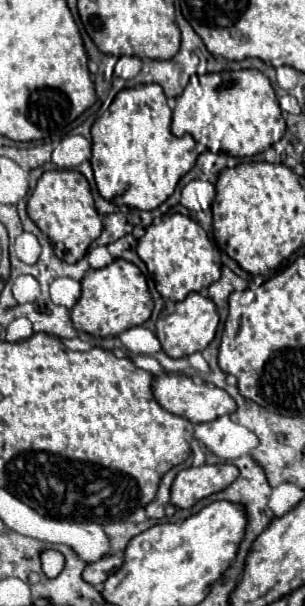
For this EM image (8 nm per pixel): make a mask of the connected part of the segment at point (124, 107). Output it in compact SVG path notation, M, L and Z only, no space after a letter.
M156 83L120 91L108 111L94 121L90 163L98 191L106 201L116 201L130 193L132 209L152 211L174 193L180 177L194 167L198 151L192 137L174 137L170 123L172 111Z

